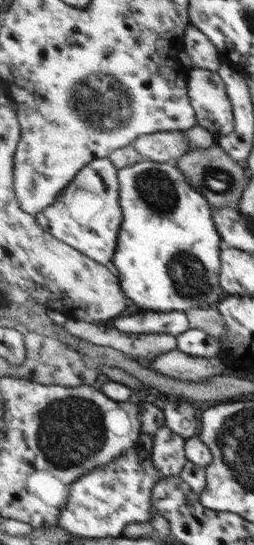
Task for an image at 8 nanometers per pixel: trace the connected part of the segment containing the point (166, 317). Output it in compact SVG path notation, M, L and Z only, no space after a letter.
M136 312L118 316L113 327L132 335L167 333L178 337L191 328L186 312Z

